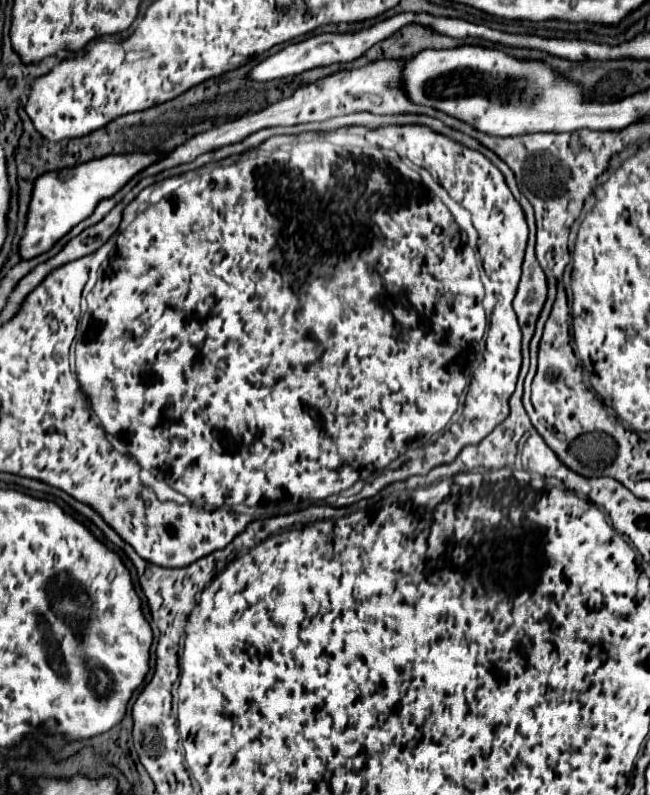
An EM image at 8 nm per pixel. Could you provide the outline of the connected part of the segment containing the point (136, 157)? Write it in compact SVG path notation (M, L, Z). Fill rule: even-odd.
M110 154L94 162L84 162L72 168L62 168L58 172L42 174L34 184L28 224L20 242L22 258L30 260L34 256L48 252L64 234L68 234L76 224L86 220L96 210L98 202L112 198L138 172L142 172L150 164L156 164L158 158L164 156L166 154Z

